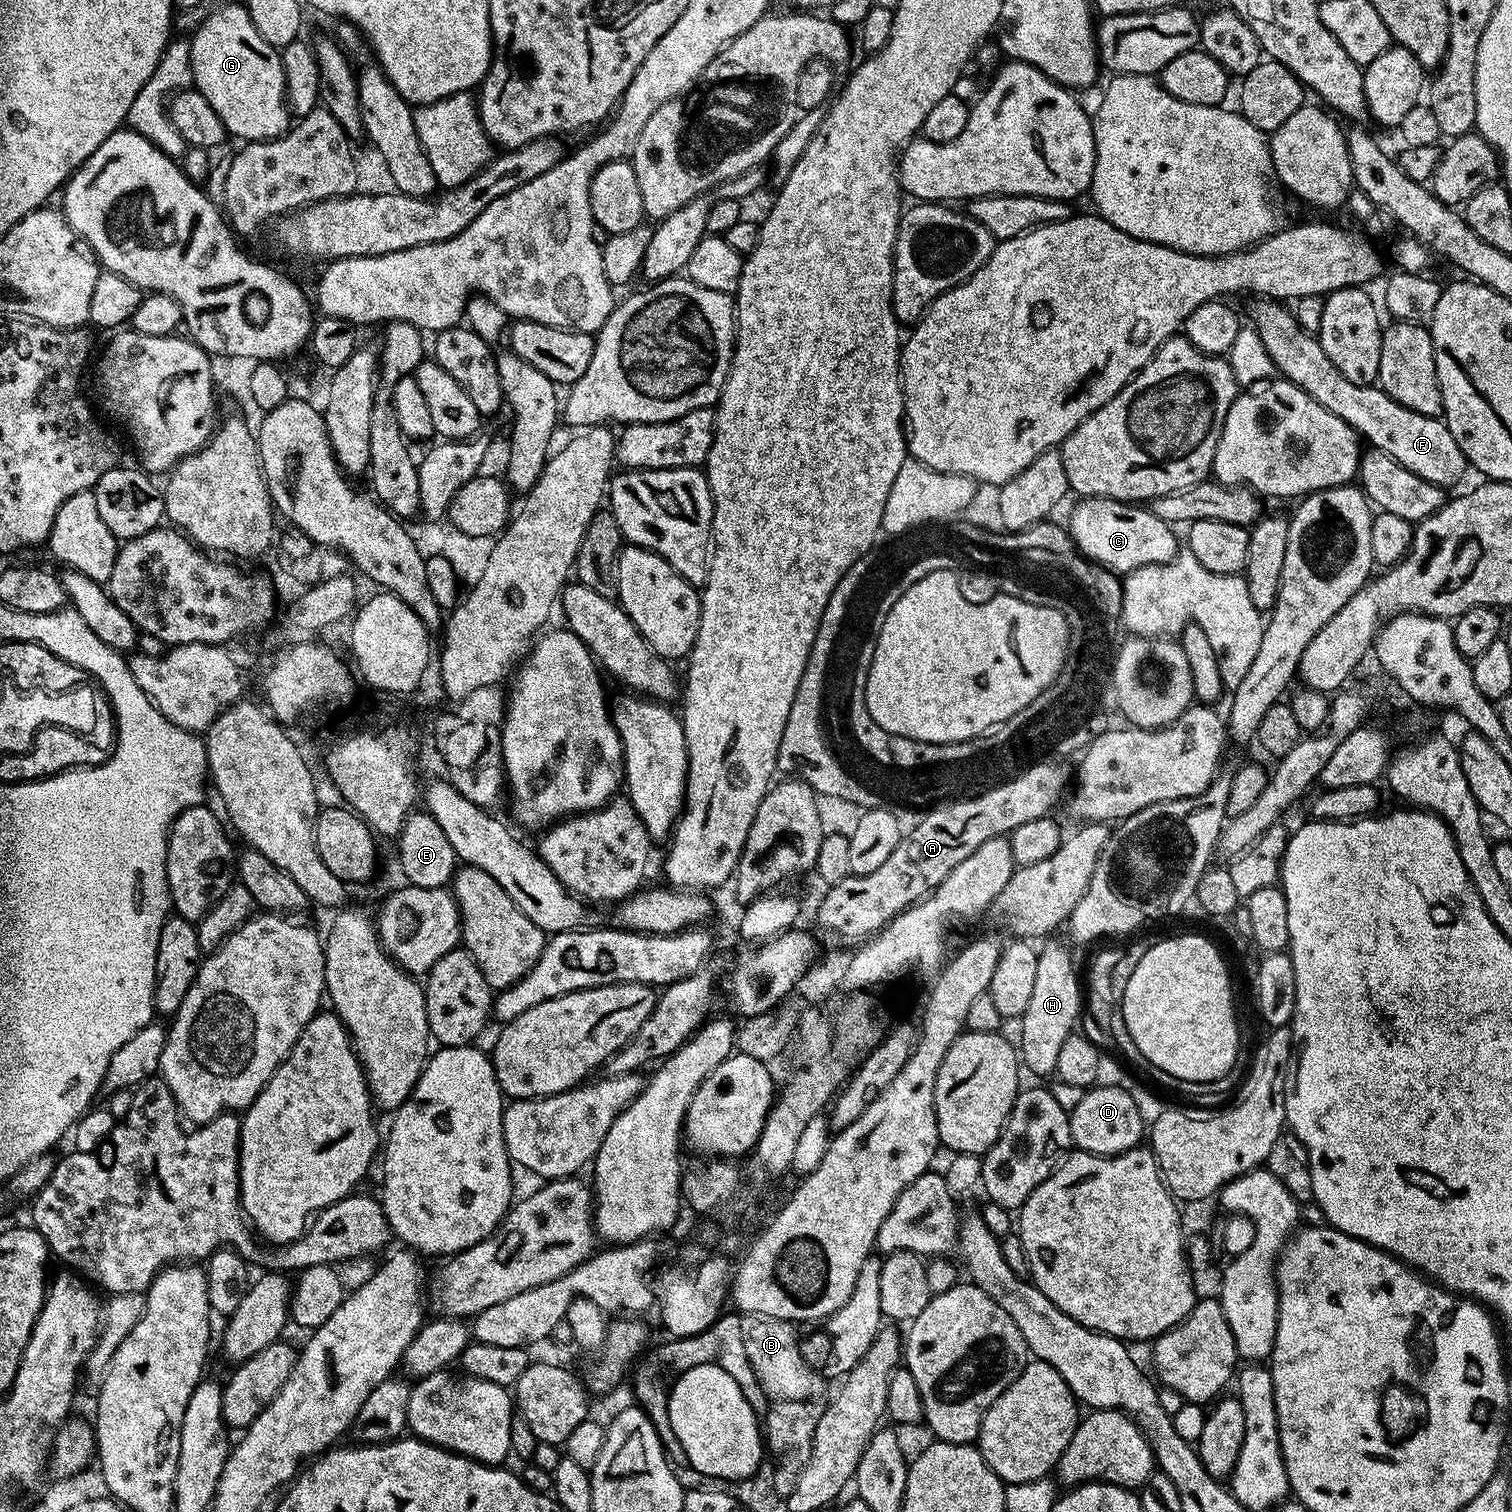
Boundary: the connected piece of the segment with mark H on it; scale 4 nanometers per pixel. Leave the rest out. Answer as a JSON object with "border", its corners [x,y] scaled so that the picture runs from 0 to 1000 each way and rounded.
{"border":[[[693,624],[687,628],[687,642],[684,646],[684,655],[681,657],[681,665],[679,665],[677,672],[674,673],[675,690],[673,688],[673,698],[677,706],[680,706],[685,712],[695,712],[700,705],[700,696],[702,694],[702,689],[710,685],[712,674],[716,672],[716,648],[712,646],[712,640],[709,638],[709,632],[704,624]]]}

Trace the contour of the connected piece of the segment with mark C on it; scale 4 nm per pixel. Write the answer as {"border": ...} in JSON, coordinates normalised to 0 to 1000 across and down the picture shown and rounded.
{"border":[[[721,328],[711,331],[709,342],[705,344],[705,349],[709,353],[709,358],[712,359],[714,367],[720,368],[719,370],[728,376],[735,376],[739,380],[751,378],[753,376],[759,376],[765,373],[774,373],[778,370],[778,354],[776,347],[769,345],[759,335],[751,332],[734,331],[731,328]]]}

